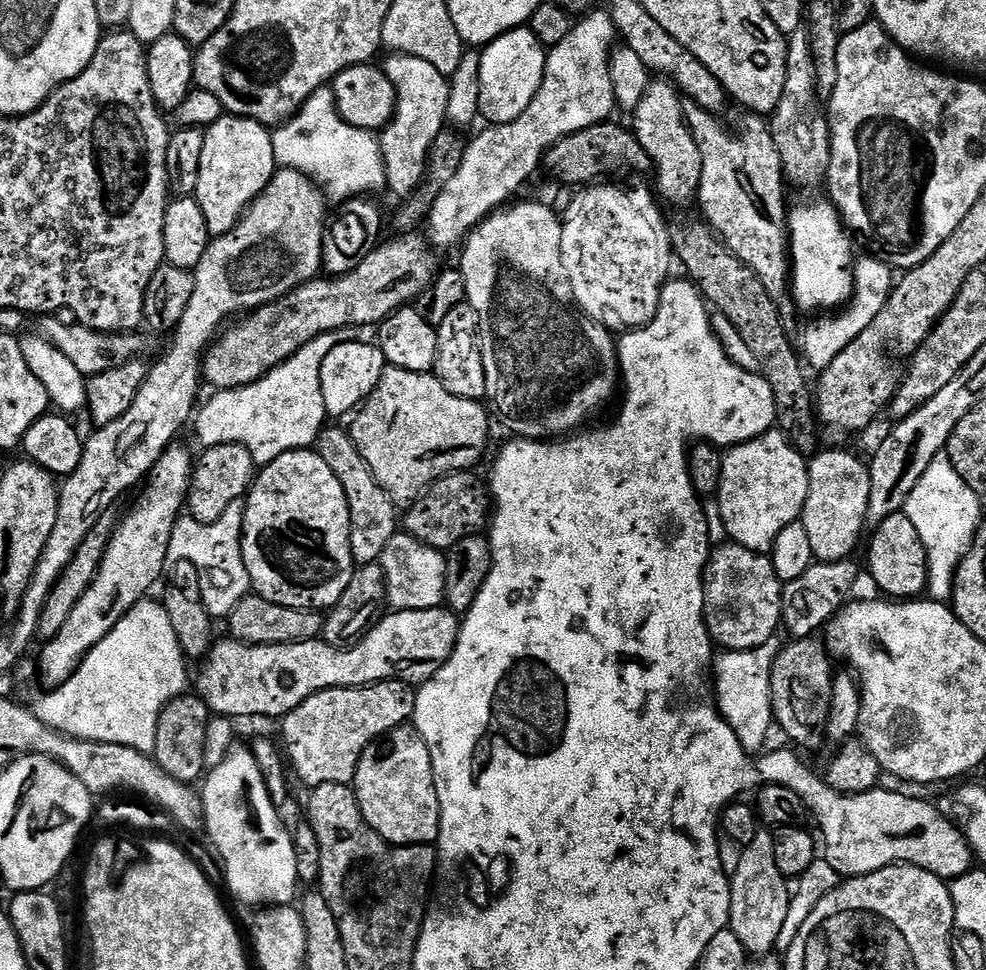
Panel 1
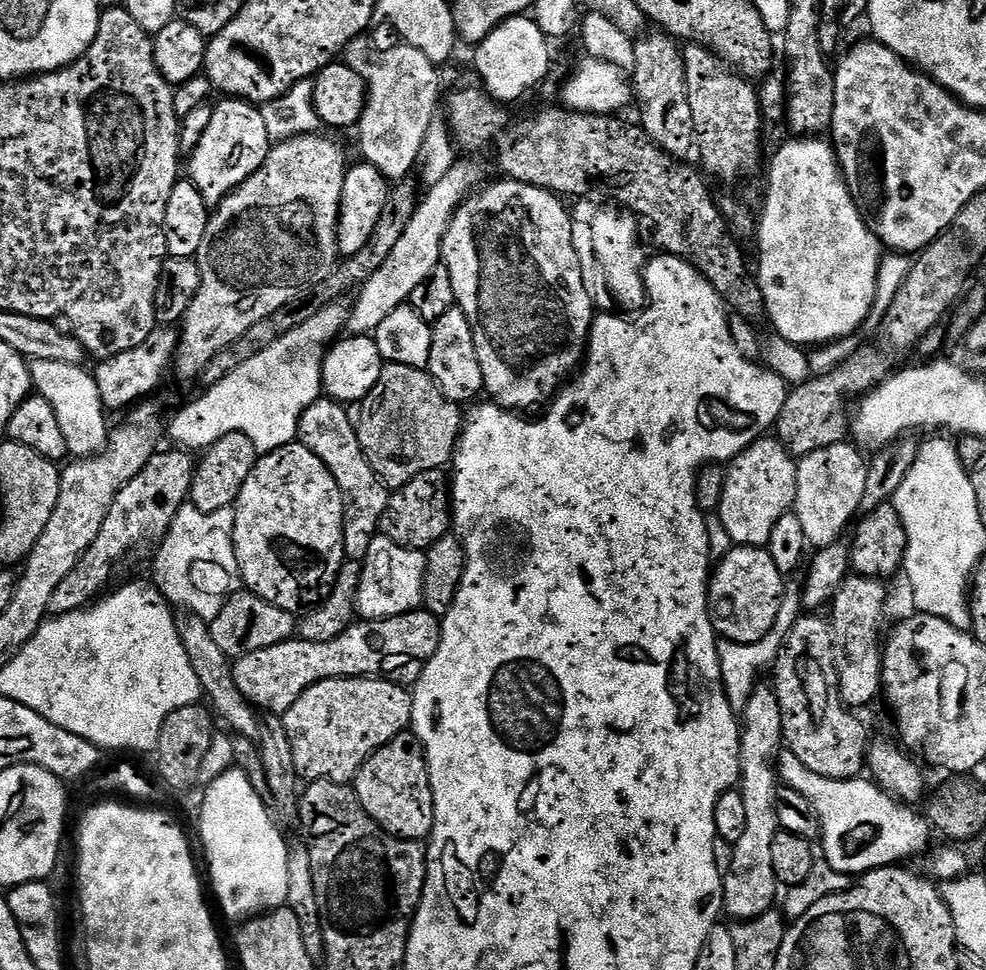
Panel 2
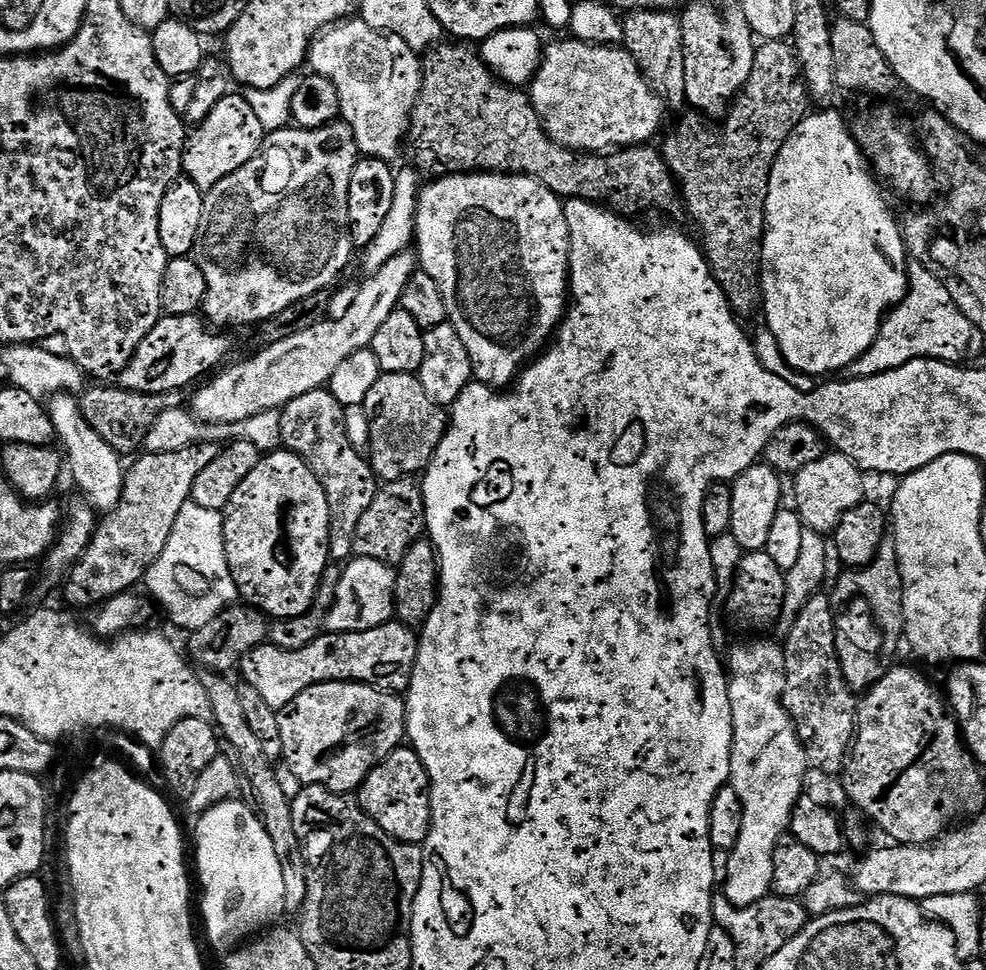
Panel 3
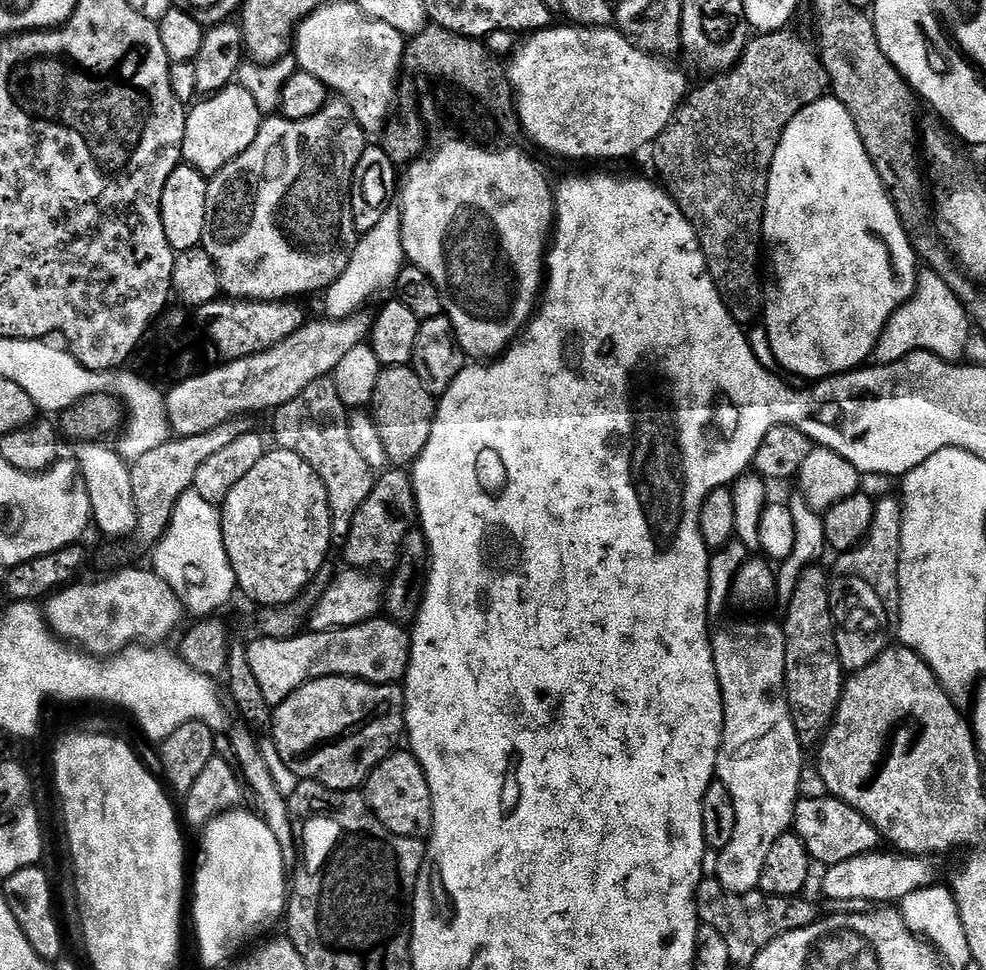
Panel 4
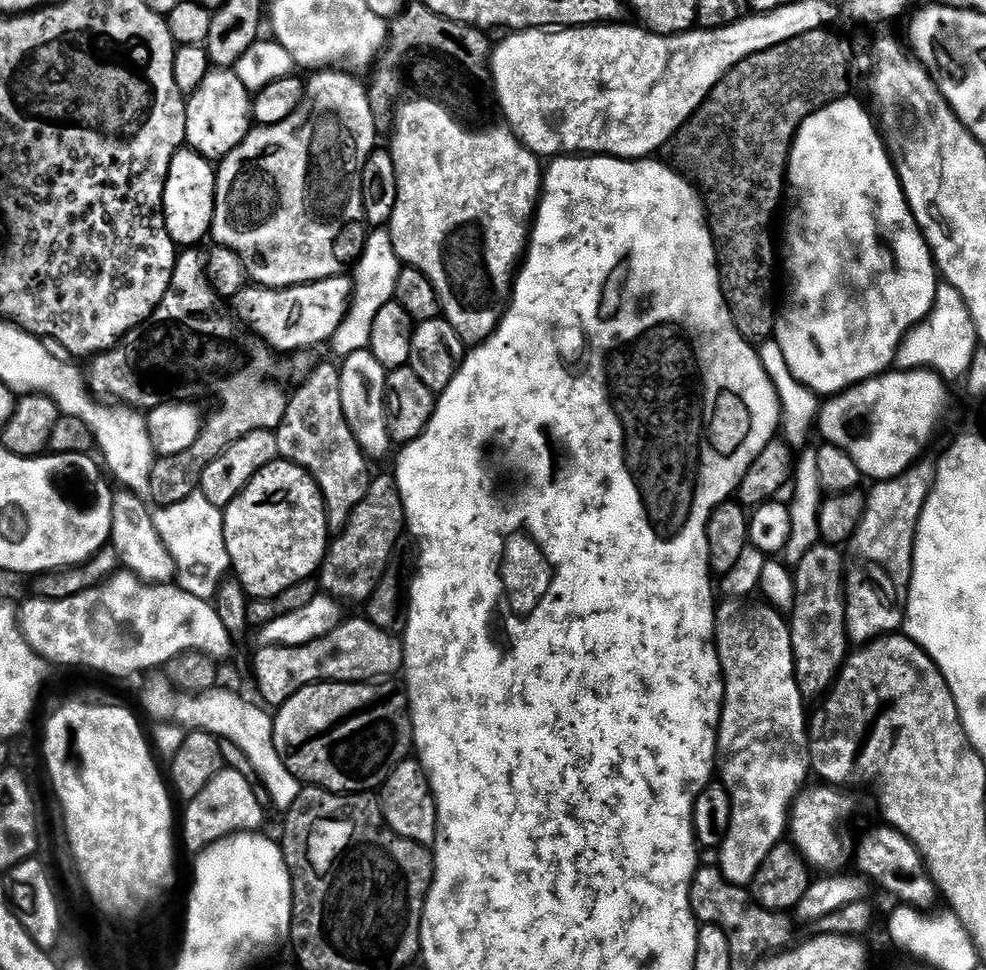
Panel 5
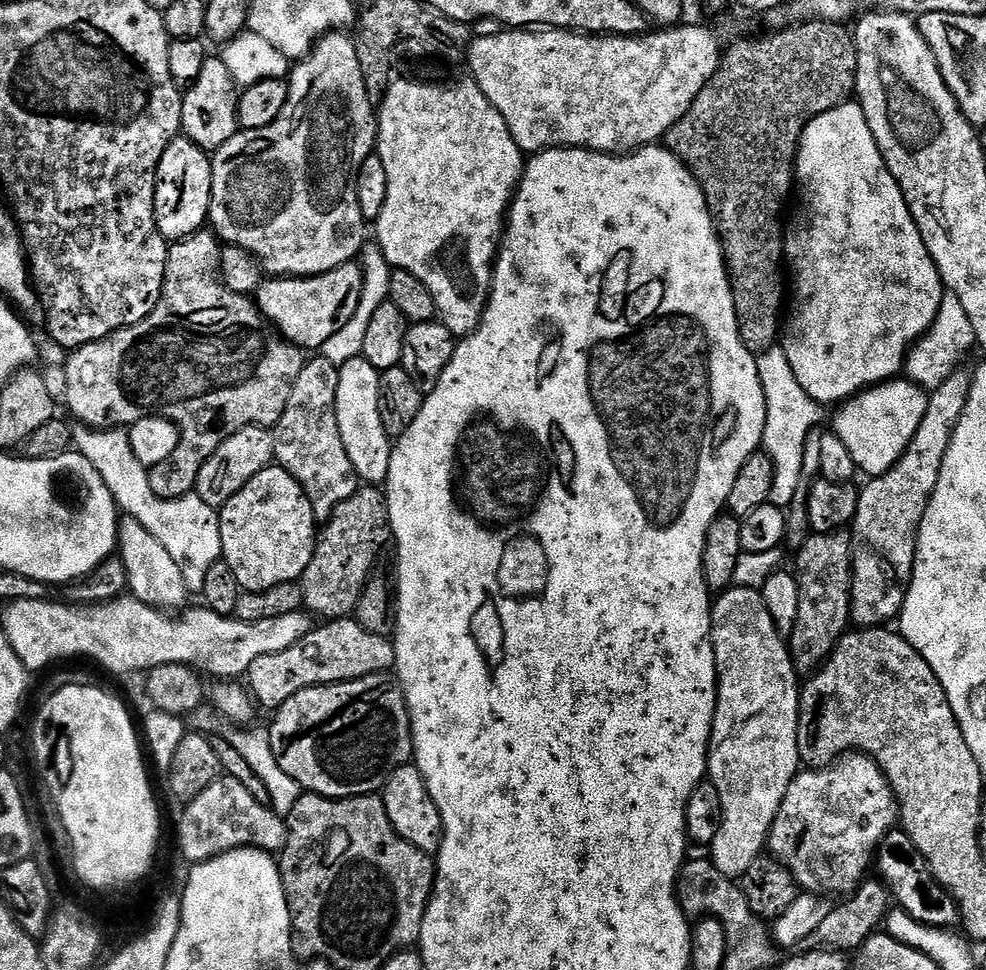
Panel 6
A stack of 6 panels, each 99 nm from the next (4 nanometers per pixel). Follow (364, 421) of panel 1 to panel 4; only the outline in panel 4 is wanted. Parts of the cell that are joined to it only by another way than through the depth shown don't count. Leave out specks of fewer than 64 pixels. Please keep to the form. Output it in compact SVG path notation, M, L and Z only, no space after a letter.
M385 367L378 378L378 390L374 401L376 408L376 432L386 455L396 466L411 466L419 458L426 442L430 442L430 430L436 417L437 401L433 393L418 378L415 367Z

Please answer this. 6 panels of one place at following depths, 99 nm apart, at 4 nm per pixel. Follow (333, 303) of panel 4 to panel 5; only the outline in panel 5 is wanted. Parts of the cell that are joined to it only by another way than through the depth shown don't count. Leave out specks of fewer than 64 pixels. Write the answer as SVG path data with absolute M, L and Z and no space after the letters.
M373 229L365 237L364 248L354 265L352 298L348 305L347 316L330 341L330 348L333 348L338 358L365 351L368 348L375 315L378 314L379 310L382 310L382 306L395 299L401 267L397 252L394 250L392 236L389 235L387 229Z

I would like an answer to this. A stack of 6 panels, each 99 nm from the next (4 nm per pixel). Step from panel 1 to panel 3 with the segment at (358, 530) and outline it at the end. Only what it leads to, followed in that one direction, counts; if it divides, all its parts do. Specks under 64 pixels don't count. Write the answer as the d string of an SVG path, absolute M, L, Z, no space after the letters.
M327 387L310 390L310 394L302 394L302 398L294 398L280 412L283 447L295 456L301 456L326 490L332 515L332 537L328 551L333 561L340 562L347 561L353 555L354 530L358 530L362 514L370 510L370 502L374 502L378 487L378 477L371 463L348 437L348 416L349 413Z

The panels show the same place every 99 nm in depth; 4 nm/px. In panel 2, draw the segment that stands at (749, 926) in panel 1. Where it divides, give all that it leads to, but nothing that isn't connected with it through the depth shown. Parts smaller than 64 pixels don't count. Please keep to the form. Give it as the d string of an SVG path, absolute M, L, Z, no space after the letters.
M757 687L752 693L750 702L742 710L742 731L740 734L740 778L738 790L746 802L746 834L738 838L738 842L731 849L732 865L727 865L724 877L724 912L732 915L733 921L750 921L758 919L764 912L773 911L778 885L774 866L770 862L770 846L774 843L778 831L776 823L776 793L778 791L778 772L774 761L778 756L778 749L782 744L784 727L780 717L780 707L775 691L771 687Z

